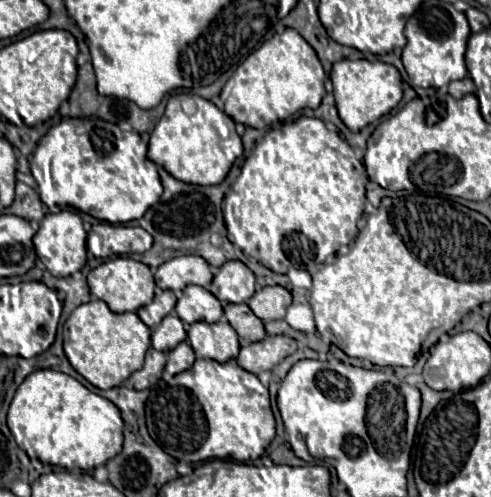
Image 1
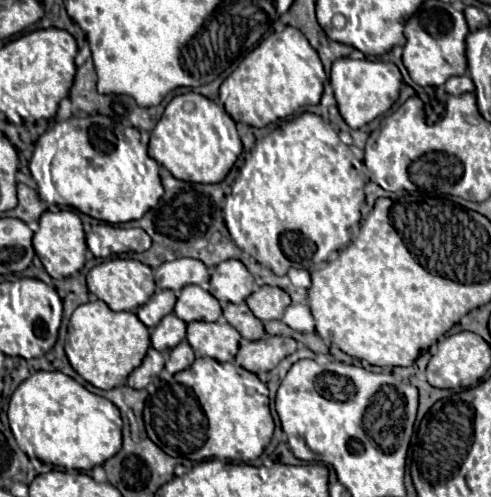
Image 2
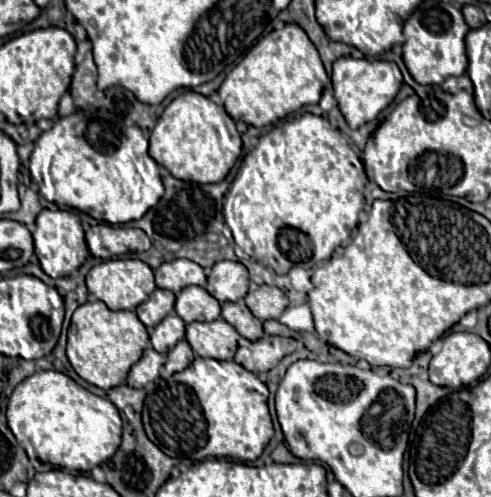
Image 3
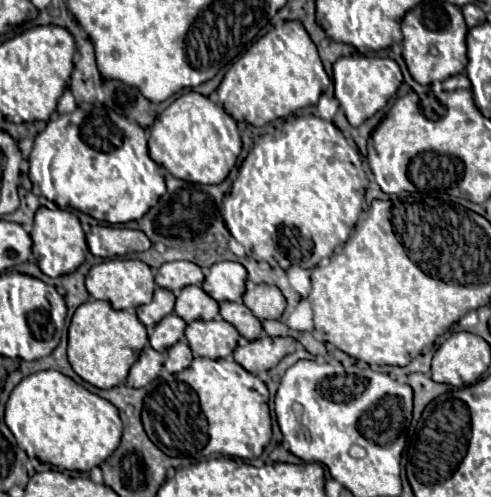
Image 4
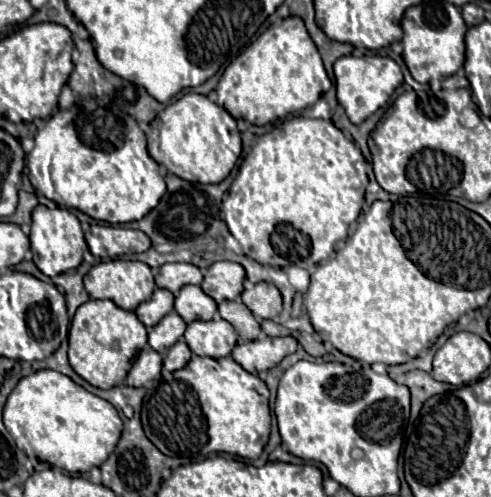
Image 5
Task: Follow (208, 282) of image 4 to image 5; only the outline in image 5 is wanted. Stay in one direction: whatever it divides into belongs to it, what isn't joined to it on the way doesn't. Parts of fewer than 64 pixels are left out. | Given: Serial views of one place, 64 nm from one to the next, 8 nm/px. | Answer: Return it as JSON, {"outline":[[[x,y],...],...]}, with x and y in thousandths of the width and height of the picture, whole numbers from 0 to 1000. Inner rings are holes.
{"outline":[[[436,527],[424,547],[415,551],[415,567],[407,571],[407,579],[432,596],[440,608],[452,604],[481,604],[497,575],[501,547],[489,531],[481,527]]]}

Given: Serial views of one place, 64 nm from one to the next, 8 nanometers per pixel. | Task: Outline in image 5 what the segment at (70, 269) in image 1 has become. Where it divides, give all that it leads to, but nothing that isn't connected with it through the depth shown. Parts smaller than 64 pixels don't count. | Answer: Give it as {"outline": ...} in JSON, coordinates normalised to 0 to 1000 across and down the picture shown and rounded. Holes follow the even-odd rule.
{"outline":[[[77,414],[65,427],[61,491],[65,491],[69,531],[81,539],[81,547],[90,547],[102,559],[159,539],[171,507],[179,501],[171,467],[163,459],[163,443],[143,423],[126,423],[126,419],[98,423],[94,414]]]}

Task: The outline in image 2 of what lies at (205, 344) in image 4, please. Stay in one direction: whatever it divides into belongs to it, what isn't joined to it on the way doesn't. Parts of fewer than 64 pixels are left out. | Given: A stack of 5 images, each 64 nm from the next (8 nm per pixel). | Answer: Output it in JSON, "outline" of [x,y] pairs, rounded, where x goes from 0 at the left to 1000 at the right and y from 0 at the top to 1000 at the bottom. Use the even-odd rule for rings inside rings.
{"outline":[[[460,644],[444,648],[387,648],[383,688],[399,720],[436,720],[444,728],[477,728],[489,672]]]}

